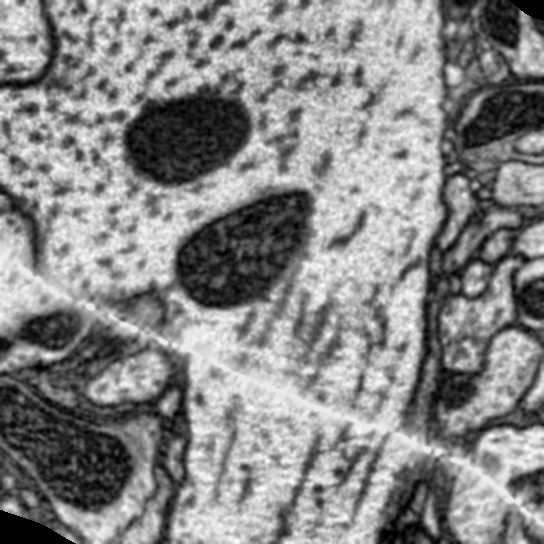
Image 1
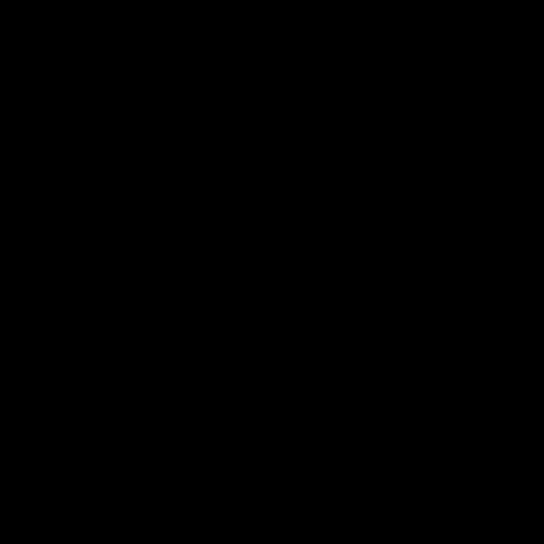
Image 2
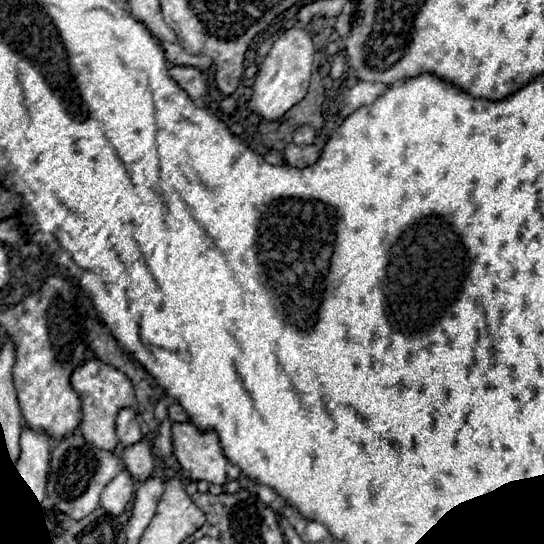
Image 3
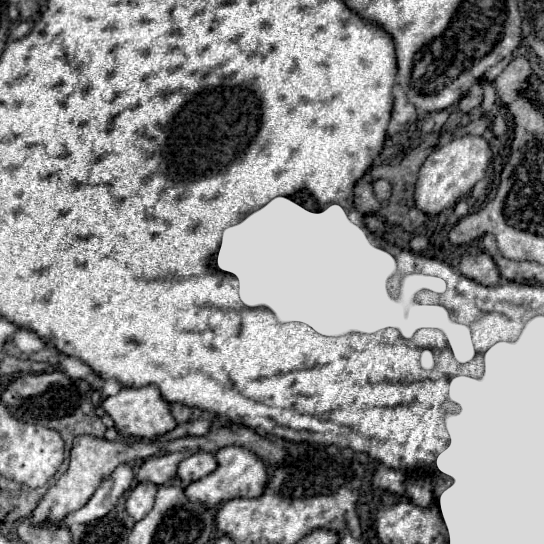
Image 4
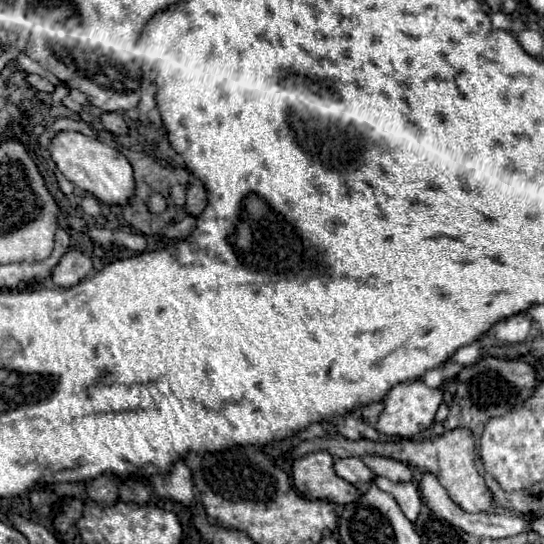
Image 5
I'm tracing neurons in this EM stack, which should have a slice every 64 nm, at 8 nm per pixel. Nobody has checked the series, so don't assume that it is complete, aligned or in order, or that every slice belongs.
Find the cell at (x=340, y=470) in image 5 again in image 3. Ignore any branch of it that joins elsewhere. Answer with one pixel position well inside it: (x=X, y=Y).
(x=127, y=431)

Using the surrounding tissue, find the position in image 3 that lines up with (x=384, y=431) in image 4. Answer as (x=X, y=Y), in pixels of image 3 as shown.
(x=80, y=237)

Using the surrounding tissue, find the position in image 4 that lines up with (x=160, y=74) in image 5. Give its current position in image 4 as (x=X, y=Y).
(x=396, y=76)

